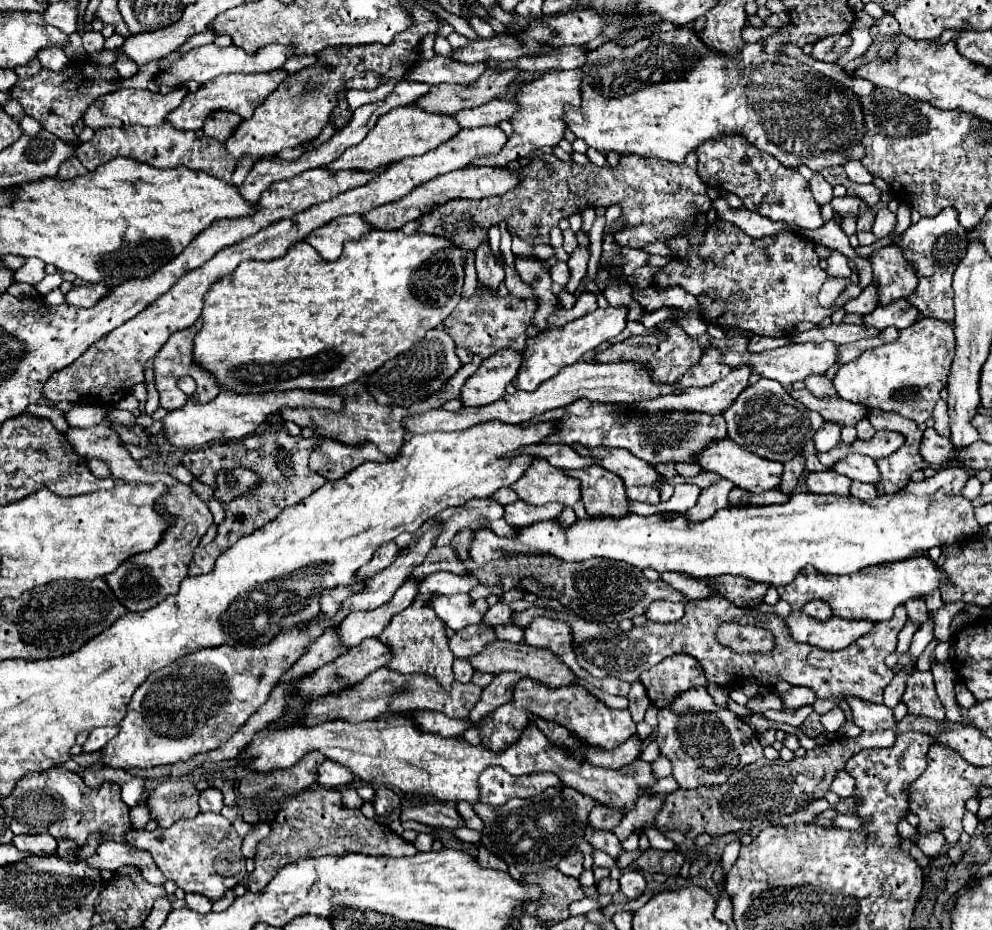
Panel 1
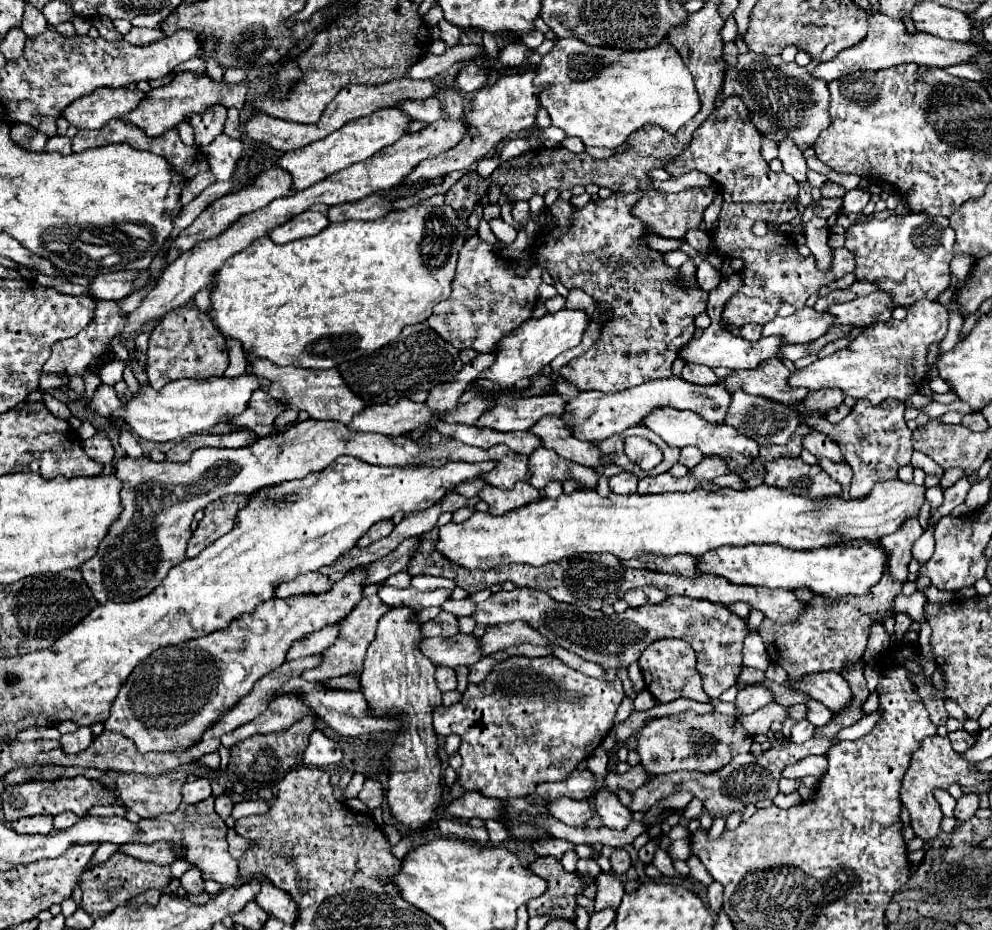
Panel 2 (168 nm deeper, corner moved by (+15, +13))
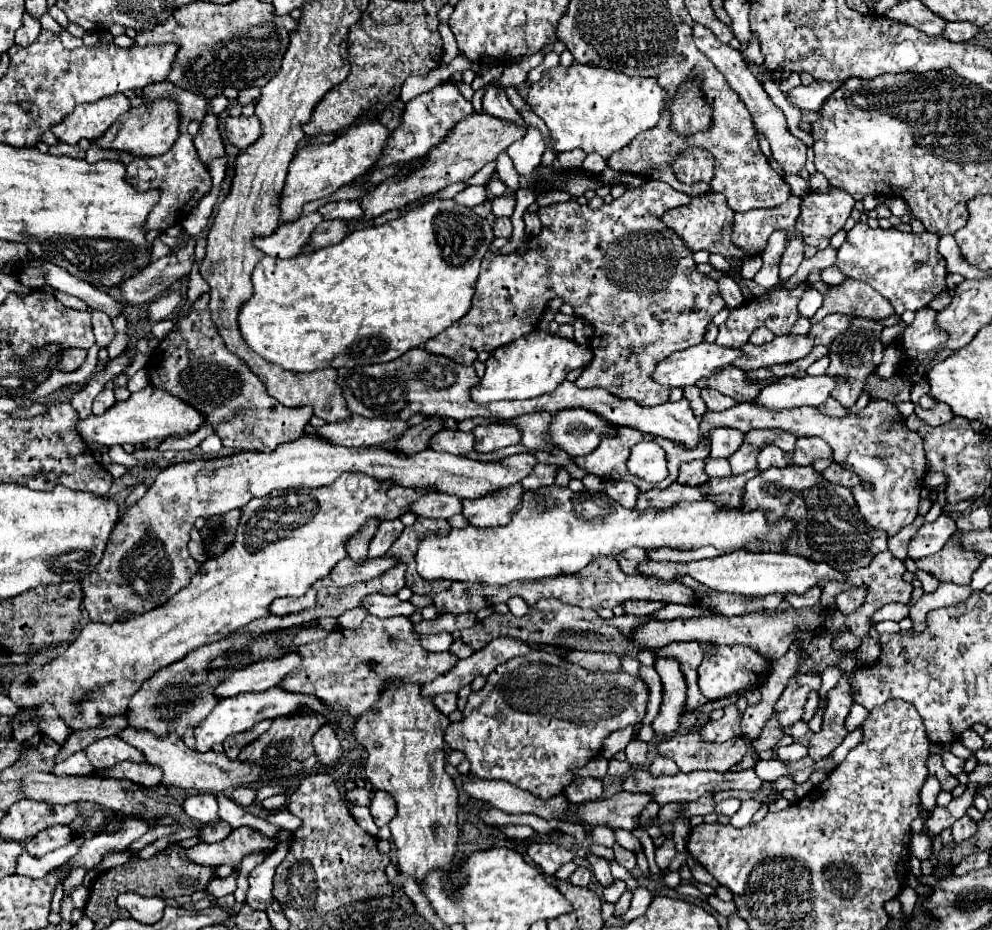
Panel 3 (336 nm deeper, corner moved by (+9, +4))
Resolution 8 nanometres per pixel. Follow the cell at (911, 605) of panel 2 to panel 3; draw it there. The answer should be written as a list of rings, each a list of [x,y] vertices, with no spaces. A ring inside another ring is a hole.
[[[892,602],[892,604],[886,604],[884,608],[876,610],[874,616],[870,618],[872,624],[878,624],[882,620],[894,620],[894,622],[900,622],[902,618],[908,616],[908,606],[906,604],[898,604],[898,602]]]

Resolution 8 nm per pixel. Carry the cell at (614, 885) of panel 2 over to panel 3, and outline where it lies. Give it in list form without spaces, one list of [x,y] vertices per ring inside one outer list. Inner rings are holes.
[[[586,852],[586,860],[588,860],[588,864],[590,864],[590,868],[592,868],[594,876],[596,876],[596,880],[602,886],[610,886],[614,882],[614,878],[610,874],[610,862],[606,858],[600,858],[600,856],[592,854],[592,852]]]

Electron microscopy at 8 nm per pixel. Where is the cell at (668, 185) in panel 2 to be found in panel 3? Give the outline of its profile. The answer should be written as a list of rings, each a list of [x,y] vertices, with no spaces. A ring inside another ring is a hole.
[[[646,180],[642,186],[628,188],[620,198],[600,206],[598,210],[580,206],[576,200],[542,206],[538,210],[542,230],[538,236],[528,240],[526,254],[488,252],[482,260],[482,274],[476,282],[470,312],[462,318],[462,322],[458,322],[458,326],[450,326],[450,330],[444,330],[438,338],[426,342],[426,350],[442,354],[462,366],[472,366],[480,352],[494,352],[500,344],[514,342],[516,338],[534,332],[544,306],[552,298],[562,298],[574,308],[576,316],[582,316],[594,328],[594,336],[590,340],[594,360],[576,380],[580,388],[606,388],[612,394],[618,394],[618,398],[636,400],[640,406],[658,406],[668,402],[670,386],[650,382],[650,370],[654,370],[654,366],[666,360],[672,352],[700,344],[704,340],[706,326],[722,308],[726,308],[724,298],[718,292],[718,282],[696,270],[692,250],[678,234],[660,222],[664,212],[684,206],[690,200],[690,196],[676,192],[662,180]]]

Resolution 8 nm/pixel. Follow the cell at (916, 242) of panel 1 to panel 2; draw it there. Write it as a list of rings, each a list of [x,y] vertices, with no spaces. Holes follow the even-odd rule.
[[[928,213],[890,215],[884,221],[870,219],[852,225],[846,231],[848,251],[856,257],[856,281],[870,281],[880,291],[892,293],[896,305],[914,305],[920,299],[938,301],[950,287],[948,261],[954,257],[954,231],[948,217],[932,217]]]

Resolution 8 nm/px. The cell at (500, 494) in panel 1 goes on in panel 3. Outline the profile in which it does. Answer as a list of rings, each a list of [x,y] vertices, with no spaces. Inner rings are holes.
[[[430,492],[430,494],[424,494],[422,498],[418,498],[416,502],[412,502],[408,510],[414,512],[416,516],[444,518],[444,520],[448,520],[450,516],[462,512],[462,500],[454,498],[450,494]]]

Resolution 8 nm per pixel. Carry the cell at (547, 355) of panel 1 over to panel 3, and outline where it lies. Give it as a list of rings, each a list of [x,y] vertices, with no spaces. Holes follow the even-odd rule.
[[[534,330],[506,346],[500,346],[486,360],[486,372],[480,382],[470,390],[470,398],[476,404],[488,404],[494,400],[528,400],[540,394],[556,390],[566,374],[574,368],[584,368],[592,362],[592,350],[578,346],[572,340],[556,334],[544,334]]]

